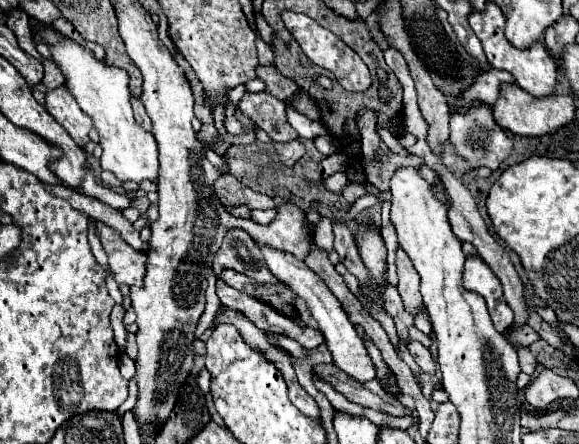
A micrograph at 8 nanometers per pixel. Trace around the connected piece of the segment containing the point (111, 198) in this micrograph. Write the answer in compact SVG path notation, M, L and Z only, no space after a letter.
M92 172L86 176L86 182L82 182L82 192L88 194L88 196L92 196L92 198L98 198L98 200L106 202L112 208L128 208L130 200L134 200L134 192L124 194L124 192L116 192L112 188L96 184Z

